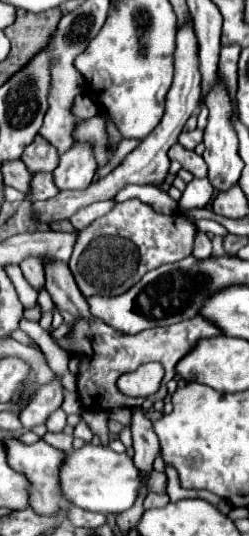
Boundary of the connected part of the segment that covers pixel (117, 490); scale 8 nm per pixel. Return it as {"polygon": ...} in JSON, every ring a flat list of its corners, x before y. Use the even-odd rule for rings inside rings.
{"polygon":[[85,444,83,448,71,450,67,454,65,464,61,466,61,486,63,486,65,500,73,502,75,506,79,506,83,510,103,512,103,514,119,514,135,504,135,500,143,488,147,492,165,494,167,476,165,476,165,472,157,472,157,470,151,470,149,474,141,472,133,464,133,458,127,456,125,452,117,454,111,448],[93,482,99,482,99,484,93,484]]}

